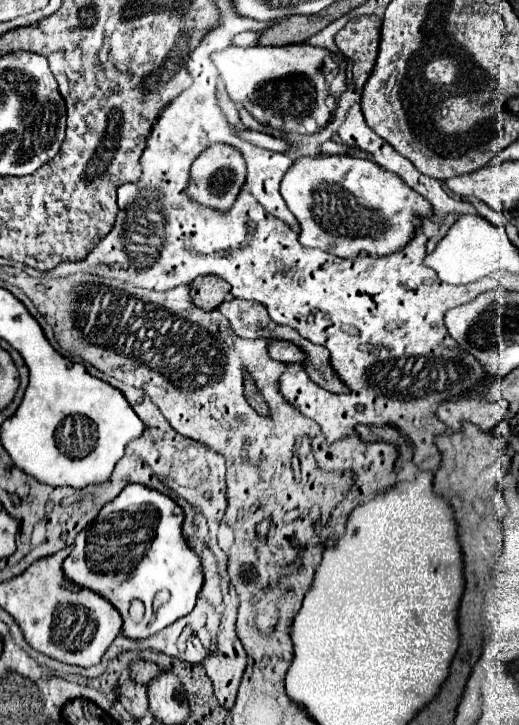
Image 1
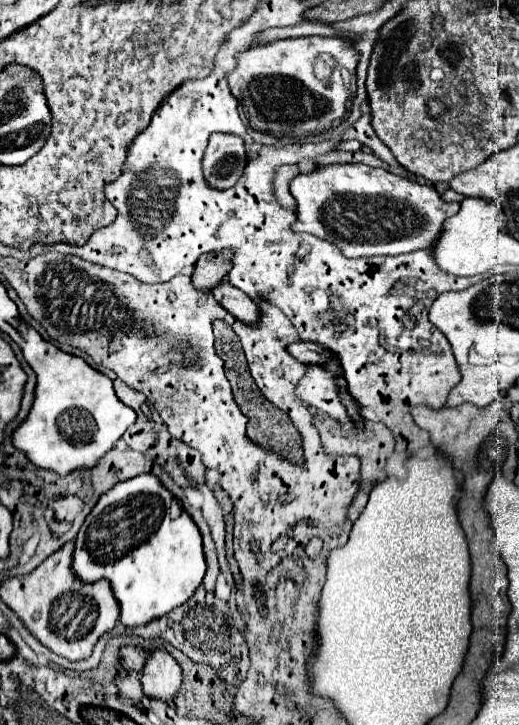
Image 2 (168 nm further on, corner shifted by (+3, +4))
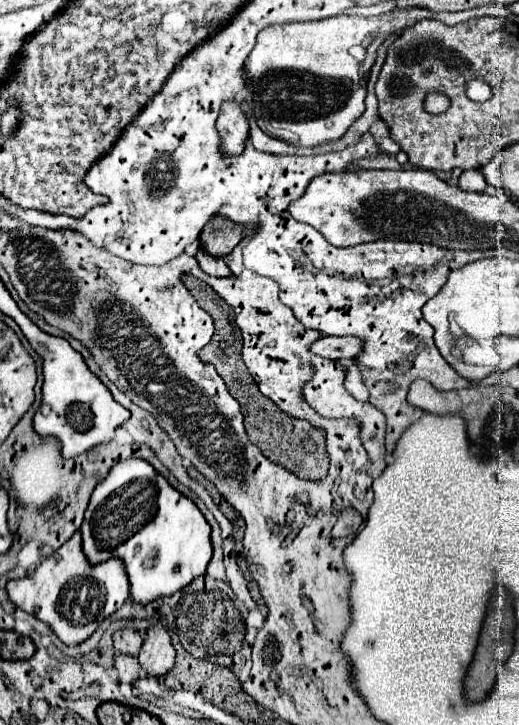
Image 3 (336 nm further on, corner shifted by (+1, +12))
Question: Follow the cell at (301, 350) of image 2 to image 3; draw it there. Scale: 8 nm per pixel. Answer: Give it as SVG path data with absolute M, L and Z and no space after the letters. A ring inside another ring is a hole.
M323 336L311 344L311 352L327 358L327 360L341 360L341 358L355 358L361 352L361 342L353 336Z

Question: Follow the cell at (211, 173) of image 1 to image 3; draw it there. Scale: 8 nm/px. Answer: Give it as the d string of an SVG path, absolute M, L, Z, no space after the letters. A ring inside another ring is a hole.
M237 102L223 106L221 116L217 118L217 132L221 138L223 156L243 154L245 140L249 138L249 122Z

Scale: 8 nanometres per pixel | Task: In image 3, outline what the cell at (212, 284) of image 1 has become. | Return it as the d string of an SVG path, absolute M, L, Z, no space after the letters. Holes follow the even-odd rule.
M215 220L201 232L201 248L209 256L225 258L243 240L243 228L229 224L229 220Z

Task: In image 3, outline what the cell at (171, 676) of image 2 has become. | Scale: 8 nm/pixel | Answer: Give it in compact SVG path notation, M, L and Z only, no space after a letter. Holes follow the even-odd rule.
M161 624L147 630L139 652L139 664L147 676L153 678L161 678L175 668L175 648L171 646L171 638Z

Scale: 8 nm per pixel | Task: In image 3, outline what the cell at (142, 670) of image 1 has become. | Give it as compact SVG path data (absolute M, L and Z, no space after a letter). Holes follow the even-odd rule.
M125 628L113 634L113 644L115 644L115 652L117 654L129 654L129 656L137 656L141 646L143 646L143 636L137 630Z

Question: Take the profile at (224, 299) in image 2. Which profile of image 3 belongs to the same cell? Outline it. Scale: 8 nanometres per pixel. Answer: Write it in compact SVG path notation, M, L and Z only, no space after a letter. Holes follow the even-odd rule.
M199 250L197 260L199 260L201 270L209 276L217 276L217 278L229 278L231 276L231 270L229 270L229 266L225 264L223 258L213 258L213 256L207 256Z

